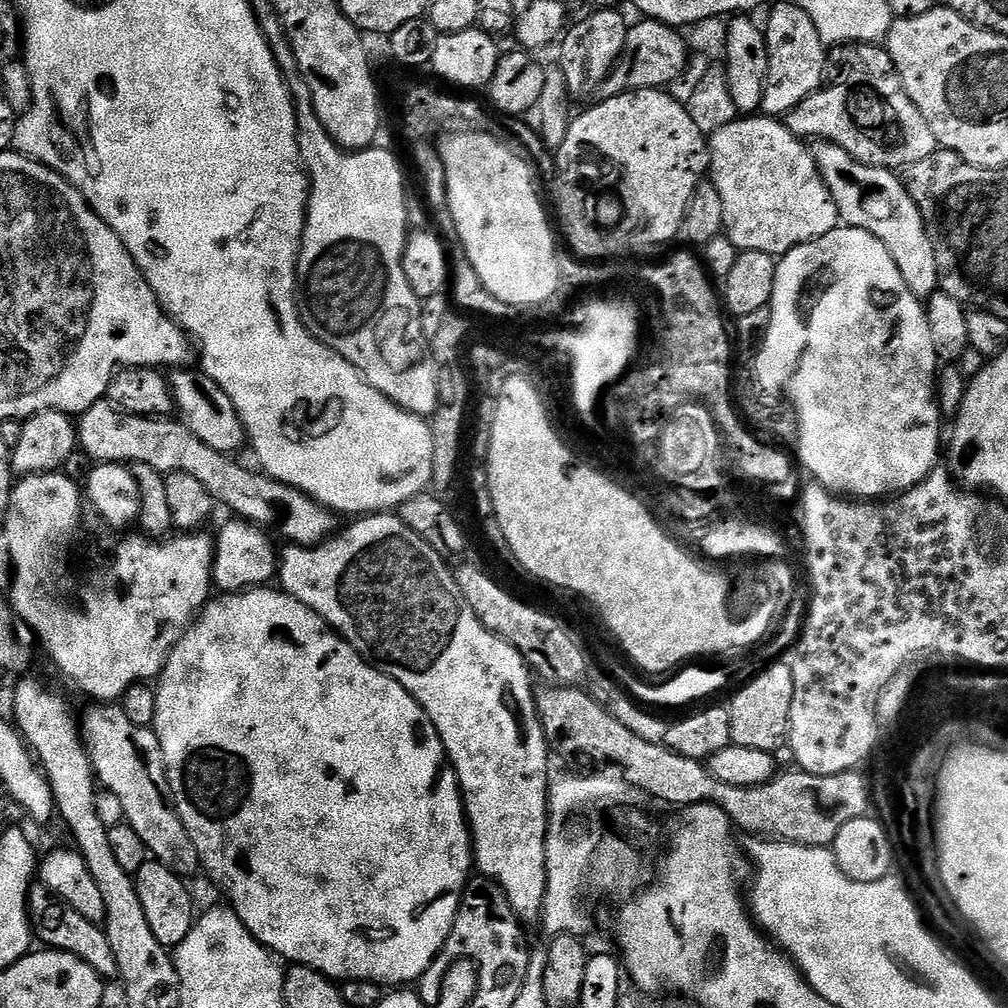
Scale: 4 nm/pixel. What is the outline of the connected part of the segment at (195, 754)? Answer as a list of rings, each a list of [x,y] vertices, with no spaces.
[[[253,586],[242,592],[230,592],[217,595],[209,599],[208,603],[200,609],[195,620],[184,631],[184,637],[172,647],[172,652],[164,664],[164,670],[158,677],[156,689],[156,723],[154,731],[158,742],[162,746],[164,765],[168,771],[168,785],[172,791],[172,801],[176,803],[178,814],[194,842],[200,855],[203,871],[212,875],[212,880],[228,895],[227,903],[236,911],[238,918],[250,930],[252,937],[259,944],[264,945],[269,952],[275,954],[281,961],[289,960],[289,965],[301,964],[312,968],[327,976],[333,982],[347,982],[349,980],[365,980],[371,984],[387,986],[408,986],[411,982],[419,981],[425,970],[434,962],[434,958],[444,949],[444,943],[452,933],[456,915],[460,909],[460,900],[464,897],[464,890],[470,883],[474,872],[474,857],[472,855],[472,834],[466,823],[464,814],[464,797],[460,794],[460,783],[456,780],[456,771],[448,763],[448,755],[444,752],[444,743],[438,730],[430,722],[424,712],[424,707],[411,696],[408,691],[394,678],[390,678],[380,671],[375,664],[350,647],[339,632],[330,627],[326,621],[312,608],[298,602],[293,596],[287,596],[282,590],[272,586]]]

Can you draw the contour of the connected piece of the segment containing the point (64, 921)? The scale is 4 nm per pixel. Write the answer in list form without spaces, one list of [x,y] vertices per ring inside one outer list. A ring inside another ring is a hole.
[[[43,886],[33,887],[30,893],[30,919],[34,925],[34,936],[41,945],[58,952],[74,954],[86,966],[90,966],[101,978],[117,975],[114,950],[110,950],[108,935],[101,925],[90,922],[90,918],[82,918],[74,906],[70,906],[62,898],[58,898]]]

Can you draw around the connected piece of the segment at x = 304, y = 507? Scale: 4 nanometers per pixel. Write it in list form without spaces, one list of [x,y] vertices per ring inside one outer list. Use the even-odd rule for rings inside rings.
[[[105,398],[79,413],[76,439],[79,451],[84,451],[92,462],[125,466],[145,464],[165,474],[190,474],[198,478],[206,490],[210,490],[217,505],[225,504],[232,511],[229,513],[241,520],[251,520],[268,530],[277,528],[291,545],[314,548],[337,531],[337,513],[325,504],[319,504],[314,497],[307,496],[286,482],[278,482],[273,476],[243,468],[229,453],[214,450],[214,446],[206,446],[202,438],[190,434],[188,427],[180,423],[179,419],[135,416],[117,408],[111,400]]]

